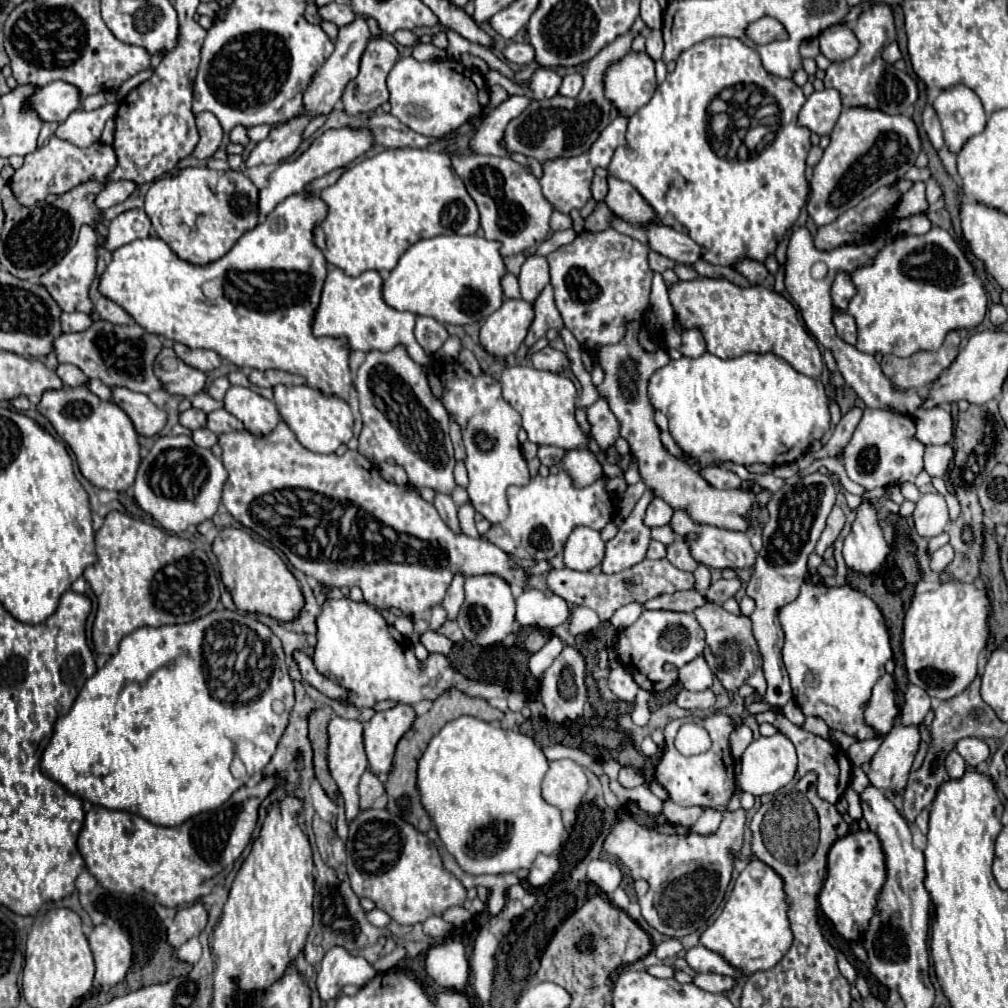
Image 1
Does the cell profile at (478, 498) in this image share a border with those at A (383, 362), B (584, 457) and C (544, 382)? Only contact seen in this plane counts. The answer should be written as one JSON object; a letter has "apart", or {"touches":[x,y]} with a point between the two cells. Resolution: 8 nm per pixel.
{"A":{"touches":[436,397]},"B":"apart","C":{"touches":[509,404]}}

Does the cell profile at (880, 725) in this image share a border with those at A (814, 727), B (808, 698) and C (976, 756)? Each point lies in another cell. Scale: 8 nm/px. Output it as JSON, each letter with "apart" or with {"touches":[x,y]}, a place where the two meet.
{"A":"apart","B":{"touches":[867,704]},"C":"apart"}

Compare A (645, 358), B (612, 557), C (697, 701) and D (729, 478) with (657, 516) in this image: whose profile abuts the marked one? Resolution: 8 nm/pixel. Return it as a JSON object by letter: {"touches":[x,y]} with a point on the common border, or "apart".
{"A":{"touches":[665,501]},"B":{"touches":[644,514]},"C":"apart","D":"apart"}

